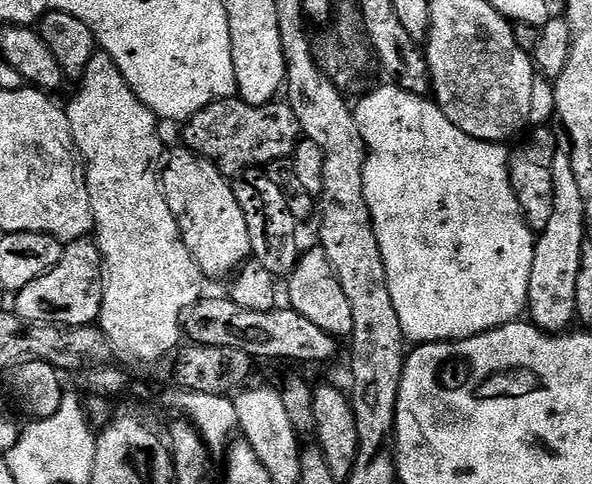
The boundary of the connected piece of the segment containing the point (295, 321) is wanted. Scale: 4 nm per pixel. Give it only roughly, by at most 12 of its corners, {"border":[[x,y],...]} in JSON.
{"border":[[205,296],[186,313],[197,345],[249,358],[328,361],[337,338],[291,307],[250,311]]}

